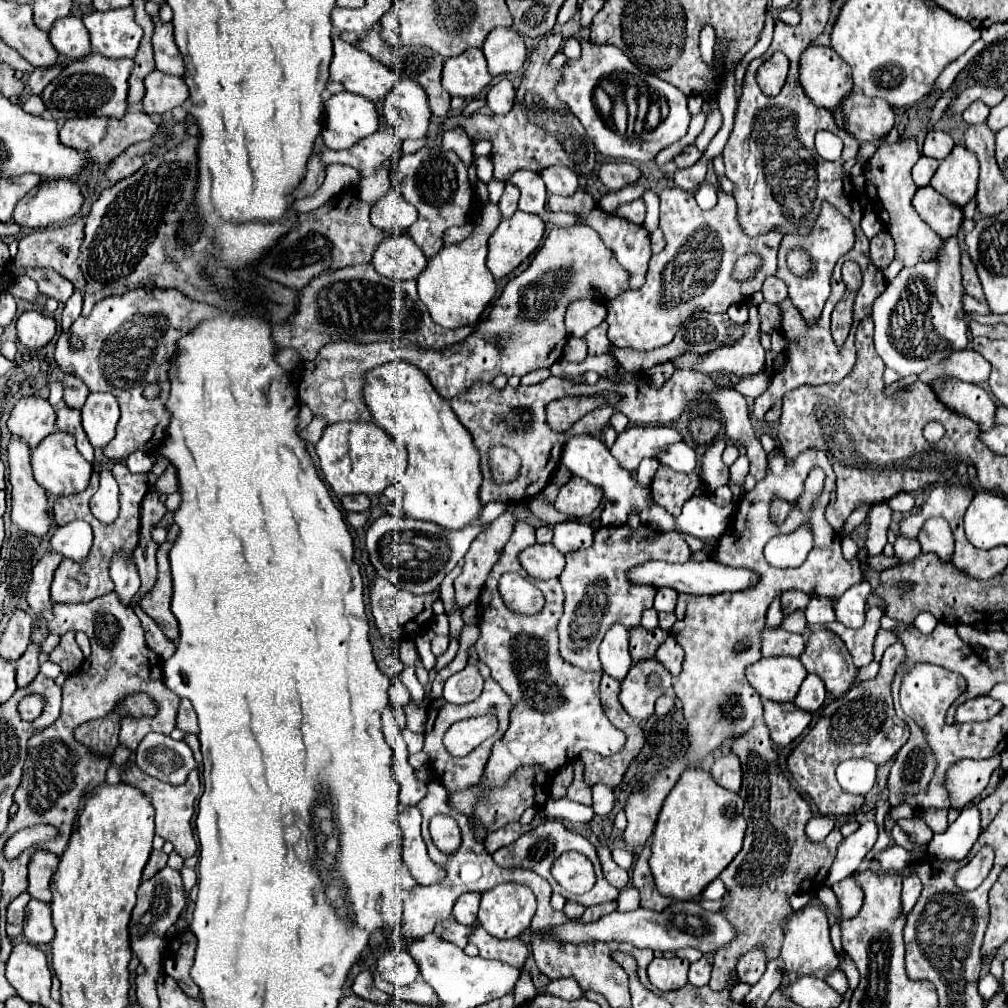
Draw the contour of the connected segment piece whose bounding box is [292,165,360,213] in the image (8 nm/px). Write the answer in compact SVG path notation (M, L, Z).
M330 165L326 169L326 181L322 183L322 187L306 197L306 199L300 199L300 201L294 201L292 207L298 211L298 213L308 213L320 205L324 205L330 197L338 195L340 191L356 185L360 181L360 173L354 169L354 167L348 167L348 165Z

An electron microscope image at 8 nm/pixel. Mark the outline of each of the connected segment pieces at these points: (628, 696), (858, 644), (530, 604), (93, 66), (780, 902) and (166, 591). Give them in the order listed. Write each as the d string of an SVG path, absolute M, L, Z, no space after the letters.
M656 659L638 661L622 681L620 703L634 721L646 721L654 715L654 703L672 685L672 675Z
M870 607L866 611L866 621L860 629L848 629L844 625L838 625L838 621L824 625L824 629L830 629L832 633L836 633L846 643L856 667L866 667L874 657L872 645L874 645L876 633L880 629L880 617L882 617L882 609Z
M504 573L498 581L498 591L504 605L520 615L536 615L544 607L542 591L518 573Z
M92 53L86 61L70 63L42 93L48 115L64 123L72 117L122 117L128 109L128 77L132 73L132 59L106 59L100 53Z
M756 721L754 729L746 733L744 737L738 737L738 741L732 743L732 751L738 755L742 763L742 789L740 797L744 799L744 817L748 821L746 837L744 837L744 847L742 851L734 857L734 861L720 873L720 879L726 885L726 903L724 903L724 917L734 923L738 929L738 937L734 939L734 945L728 945L726 949L720 949L714 955L714 965L712 965L712 979L710 979L710 989L722 991L722 989L732 989L734 987L734 971L736 963L742 955L748 951L762 947L766 961L772 961L778 957L778 949L782 947L782 929L780 923L784 917L792 913L788 905L788 897L794 893L816 893L822 889L822 883L826 881L826 873L830 871L830 865L834 861L834 853L838 849L838 841L842 841L840 829L832 829L832 833L824 841L810 841L804 833L806 821L812 817L810 805L800 797L800 793L790 785L790 781L784 777L784 773L778 767L778 755L772 749L772 739L770 733L764 725L764 721Z
M170 537L166 543L162 543L160 547L158 547L156 553L158 568L156 585L154 585L154 589L152 589L146 597L142 597L140 605L142 605L142 609L144 609L150 617L154 617L154 621L156 621L162 629L168 627L168 631L166 631L168 639L176 641L178 635L180 635L180 633L178 633L178 621L176 621L174 613L170 611L170 601L172 601L173 591L168 553L170 553L172 545L174 545L174 537Z

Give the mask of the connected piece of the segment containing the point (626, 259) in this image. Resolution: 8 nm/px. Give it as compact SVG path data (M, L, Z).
M578 189L574 195L570 197L562 197L562 195L550 195L550 201L548 201L548 207L552 211L572 211L572 213L584 213L584 221L586 225L590 225L592 229L598 231L598 235L602 237L602 241L606 243L608 249L612 249L618 257L618 263L622 267L628 269L630 273L630 287L632 289L638 289L638 285L642 285L642 281L646 279L646 265L650 261L650 233L644 225L634 225L630 221L624 221L622 217L614 217L614 215L608 215L608 213L602 213L592 195L586 193L584 189Z

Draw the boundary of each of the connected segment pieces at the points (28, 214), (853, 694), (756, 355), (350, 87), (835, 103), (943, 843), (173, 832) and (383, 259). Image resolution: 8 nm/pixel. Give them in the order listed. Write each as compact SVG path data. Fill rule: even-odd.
M58 179L40 185L34 197L24 197L14 211L14 223L38 229L58 221L72 219L84 203L84 195L74 181Z
M894 643L884 651L884 657L880 661L880 671L872 681L854 685L846 695L834 699L830 705L824 707L818 723L810 729L810 733L802 739L802 743L790 753L788 757L788 769L802 791L810 793L810 799L816 799L816 807L822 815L838 817L838 815L850 815L856 813L864 797L856 797L846 793L836 777L836 765L852 759L852 757L864 757L877 766L884 765L894 757L894 753L906 743L908 737L908 725L906 721L898 719L892 707L892 695L890 695L890 683L894 679L896 667L904 661L904 649L902 645Z
M748 303L748 313L750 319L746 323L744 335L728 345L728 347L720 347L714 353L706 355L704 359L700 359L696 353L694 355L682 355L678 359L674 359L676 365L680 365L681 369L689 369L711 375L713 372L724 371L724 373L732 373L736 377L748 377L748 375L756 375L764 369L764 347L760 345L760 319L758 319L758 305L756 303Z
M332 35L334 57L330 63L330 81L340 81L346 91L362 95L370 101L384 99L390 87L398 81L396 73L390 73L380 61L374 61L368 53L362 53L356 45L350 45Z
M810 45L802 53L802 61L800 61L800 83L802 83L804 91L806 91L806 95L812 99L812 103L816 107L824 107L824 109L832 111L836 125L840 129L844 129L842 101L852 93L852 77L850 77L850 67L846 65L846 61L842 61L842 57L838 57L838 53L834 53L834 49L830 49L830 47Z
M976 805L966 807L960 817L948 825L948 829L928 845L928 855L940 861L962 861L970 853L972 845L980 835L980 813Z
M132 765L130 769L126 769L122 775L120 775L120 781L126 783L126 785L134 785L138 787L152 803L154 811L156 811L156 835L160 835L164 841L170 841L174 845L174 851L182 857L182 859L188 859L192 855L196 855L198 851L198 845L194 841L194 833L192 833L192 815L194 815L194 801L200 793L200 777L198 777L198 769L190 771L188 773L188 779L186 783L182 785L170 785L170 783L164 783L164 781L156 781L154 777L142 773L136 765Z
M404 233L388 235L374 251L370 263L382 277L404 281L418 277L418 273L426 267L426 257Z

